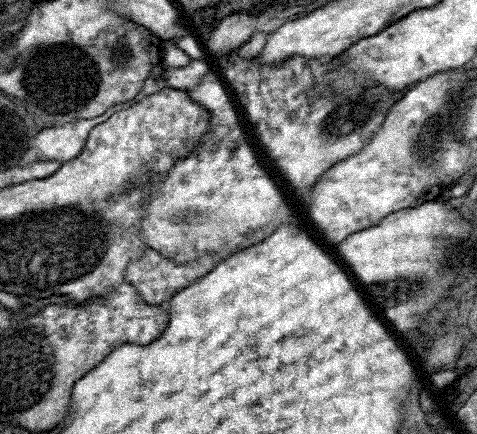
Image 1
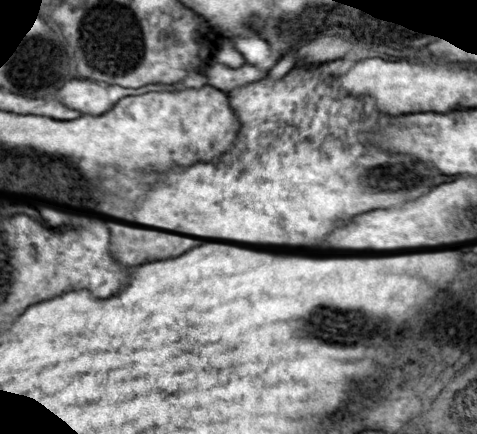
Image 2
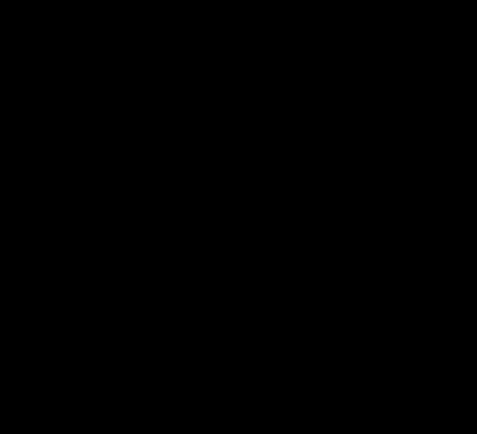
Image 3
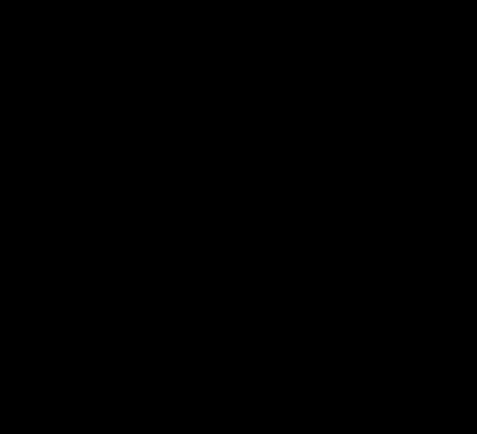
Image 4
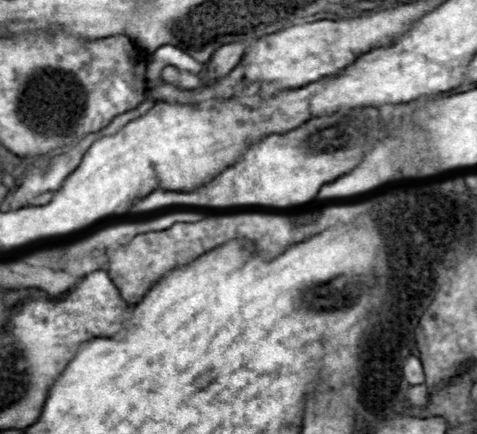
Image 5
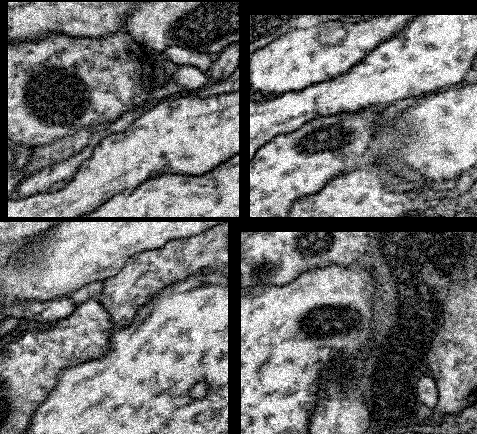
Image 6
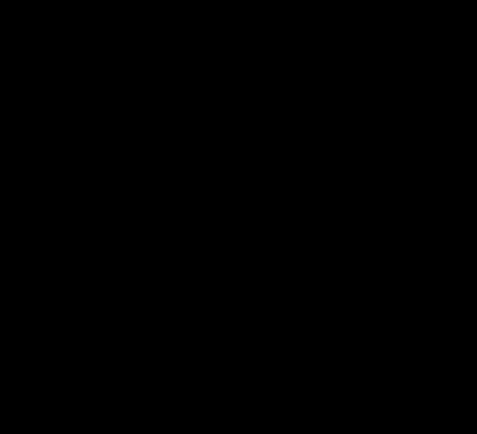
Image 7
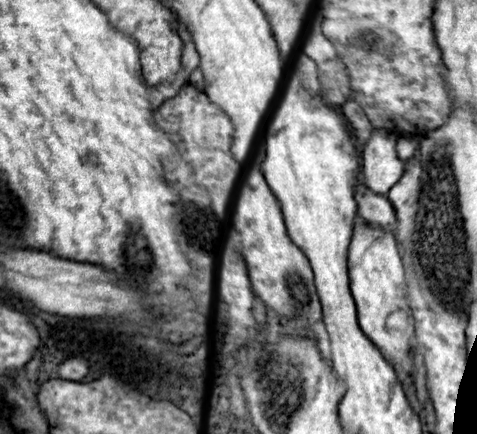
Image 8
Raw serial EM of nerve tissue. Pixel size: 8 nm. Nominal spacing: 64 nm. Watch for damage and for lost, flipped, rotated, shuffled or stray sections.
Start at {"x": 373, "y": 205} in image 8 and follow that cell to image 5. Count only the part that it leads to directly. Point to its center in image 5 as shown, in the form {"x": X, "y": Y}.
{"x": 229, "y": 58}

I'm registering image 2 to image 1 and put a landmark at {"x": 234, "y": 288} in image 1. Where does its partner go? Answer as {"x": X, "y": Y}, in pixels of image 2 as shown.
{"x": 197, "y": 277}

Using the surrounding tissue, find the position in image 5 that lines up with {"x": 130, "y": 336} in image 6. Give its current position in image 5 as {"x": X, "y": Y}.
{"x": 138, "y": 315}

